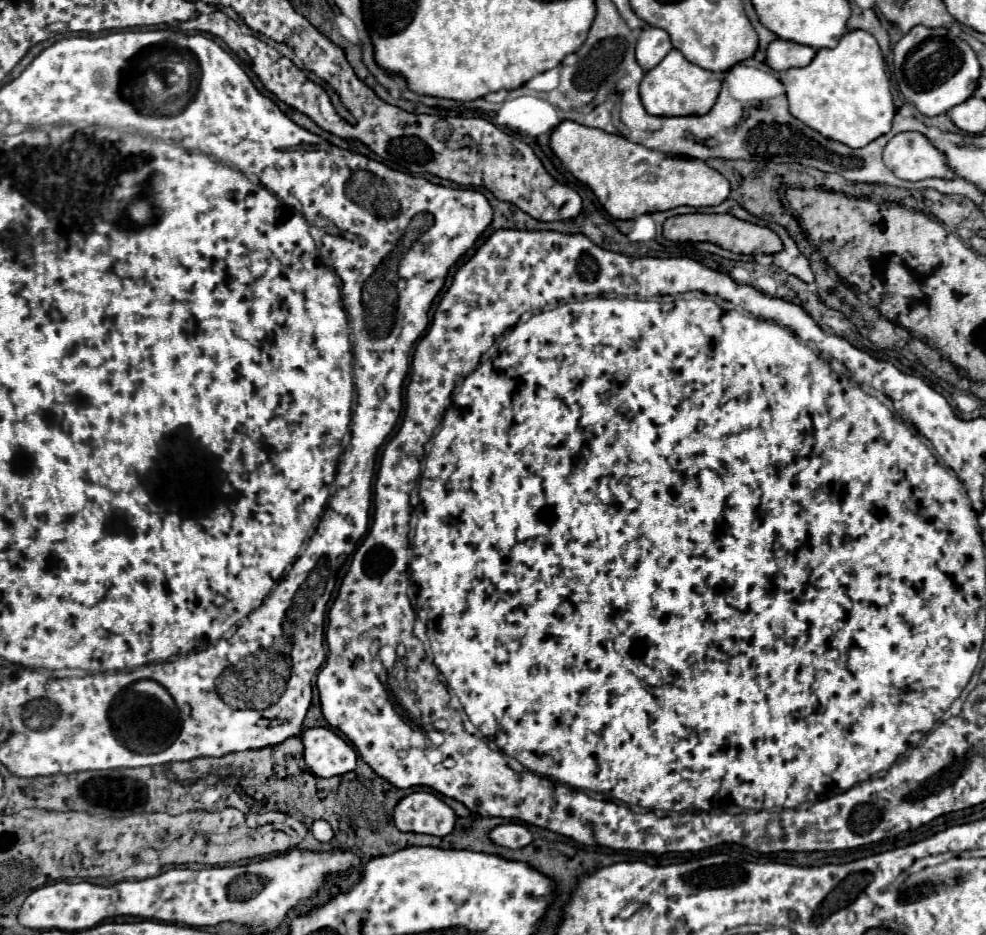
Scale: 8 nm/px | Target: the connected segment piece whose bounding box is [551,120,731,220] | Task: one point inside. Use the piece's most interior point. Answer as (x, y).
(629, 180)

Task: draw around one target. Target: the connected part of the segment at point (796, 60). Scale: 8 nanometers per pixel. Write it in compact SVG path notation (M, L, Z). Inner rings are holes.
M775 40L773 44L769 44L767 50L767 64L777 70L789 70L795 66L807 66L813 58L815 58L817 50L811 46L803 46L797 42L789 42L789 40Z

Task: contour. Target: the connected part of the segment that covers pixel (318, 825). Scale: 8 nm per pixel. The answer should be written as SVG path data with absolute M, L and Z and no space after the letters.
M315 820L311 826L311 834L321 842L329 842L333 838L333 830L325 820Z

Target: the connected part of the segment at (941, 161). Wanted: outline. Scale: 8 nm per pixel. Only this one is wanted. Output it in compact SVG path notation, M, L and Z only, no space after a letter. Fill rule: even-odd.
M901 132L889 140L883 152L885 166L901 180L917 182L925 178L955 180L947 156L935 148L921 132Z

